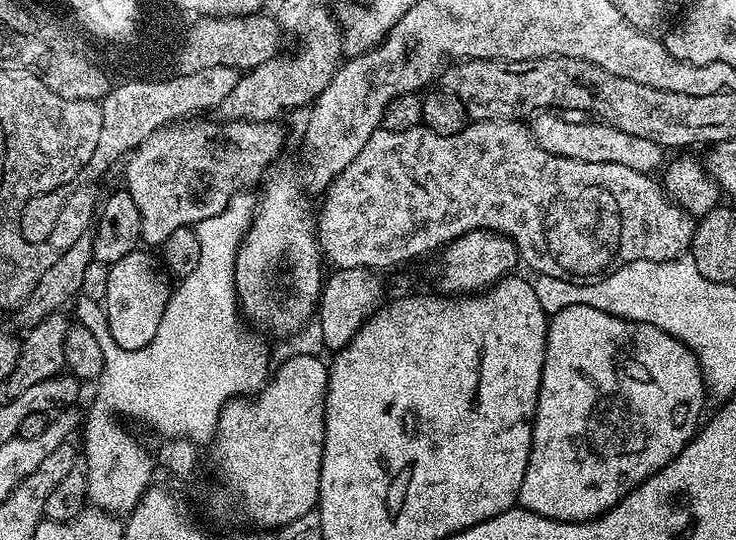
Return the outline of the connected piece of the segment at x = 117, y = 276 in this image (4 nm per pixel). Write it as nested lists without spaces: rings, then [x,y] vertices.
[[[137,250],[126,254],[126,258],[108,269],[102,307],[108,322],[108,333],[122,350],[140,350],[150,342],[150,338],[154,338],[158,322],[162,322],[162,314],[166,314],[166,306],[172,296],[169,273],[153,253],[152,256]]]

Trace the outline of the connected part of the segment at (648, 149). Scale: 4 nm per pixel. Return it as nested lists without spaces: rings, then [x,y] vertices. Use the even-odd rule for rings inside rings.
[[[556,110],[535,113],[530,120],[530,131],[538,146],[550,150],[550,154],[558,154],[562,158],[578,158],[578,162],[614,162],[618,166],[630,166],[630,170],[652,174],[666,160],[665,149],[650,142],[650,138],[626,134],[626,130],[618,130],[612,124],[597,122],[592,118],[569,118]]]

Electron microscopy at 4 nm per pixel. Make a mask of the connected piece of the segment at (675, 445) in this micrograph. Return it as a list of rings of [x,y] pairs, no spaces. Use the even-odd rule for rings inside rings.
[[[581,304],[566,306],[562,310],[551,313],[546,334],[542,382],[538,390],[538,406],[532,423],[530,458],[526,462],[526,474],[522,478],[519,507],[551,520],[565,520],[571,524],[581,524],[584,520],[595,520],[597,516],[603,516],[619,500],[626,498],[626,494],[630,494],[638,485],[646,482],[646,478],[665,468],[690,443],[702,420],[700,411],[704,408],[704,396],[706,397],[706,385],[700,369],[700,359],[681,340],[666,334],[666,330],[658,326],[650,326],[646,322],[623,320],[602,310],[594,310],[594,306]]]

